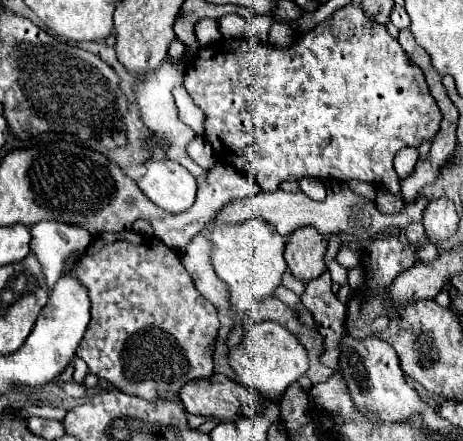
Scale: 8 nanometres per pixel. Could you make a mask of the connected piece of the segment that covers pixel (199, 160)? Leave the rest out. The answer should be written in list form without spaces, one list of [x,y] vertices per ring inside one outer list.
[[[194,138],[192,142],[188,142],[186,154],[188,154],[198,166],[202,166],[204,170],[208,170],[208,168],[212,168],[212,166],[216,164],[212,146],[210,146],[204,138]]]

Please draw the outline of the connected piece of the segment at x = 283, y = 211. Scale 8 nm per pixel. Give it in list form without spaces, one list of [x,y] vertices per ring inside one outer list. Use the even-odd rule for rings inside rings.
[[[330,182],[326,192],[328,194],[326,194],[326,198],[322,202],[314,202],[308,194],[302,194],[302,190],[300,192],[282,192],[282,190],[260,192],[256,196],[252,196],[252,198],[234,200],[234,202],[230,202],[228,206],[224,206],[218,212],[214,222],[210,222],[204,232],[208,232],[212,228],[212,224],[238,224],[238,222],[250,220],[254,216],[260,216],[262,220],[274,224],[276,230],[282,236],[288,236],[290,232],[294,232],[296,228],[302,228],[302,226],[314,226],[322,236],[332,234],[332,232],[342,232],[342,234],[352,234],[358,240],[368,240],[368,238],[376,236],[384,228],[404,230],[406,224],[410,224],[412,220],[422,218],[422,212],[424,212],[424,208],[428,204],[426,197],[418,196],[412,202],[406,202],[400,212],[384,214],[384,212],[380,212],[376,208],[376,204],[372,200],[366,200],[364,196],[354,194],[346,182]]]

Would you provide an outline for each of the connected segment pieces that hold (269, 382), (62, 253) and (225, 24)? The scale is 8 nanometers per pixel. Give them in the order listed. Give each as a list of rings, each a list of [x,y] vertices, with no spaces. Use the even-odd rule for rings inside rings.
[[[276,322],[254,324],[244,336],[242,344],[228,350],[228,364],[236,374],[238,383],[260,390],[264,396],[280,396],[290,384],[294,384],[308,370],[306,348]]]
[[[54,220],[38,222],[30,228],[30,232],[32,232],[30,242],[32,252],[40,260],[42,274],[52,290],[64,270],[66,256],[76,254],[78,250],[84,252],[86,246],[90,244],[90,234],[80,226],[70,226]]]
[[[224,14],[222,18],[218,18],[218,26],[224,38],[240,38],[244,36],[248,22],[238,14]]]

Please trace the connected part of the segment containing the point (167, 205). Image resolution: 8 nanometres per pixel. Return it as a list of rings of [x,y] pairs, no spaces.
[[[150,158],[146,168],[138,186],[154,204],[172,214],[186,212],[194,204],[196,178],[184,166],[172,160]]]

